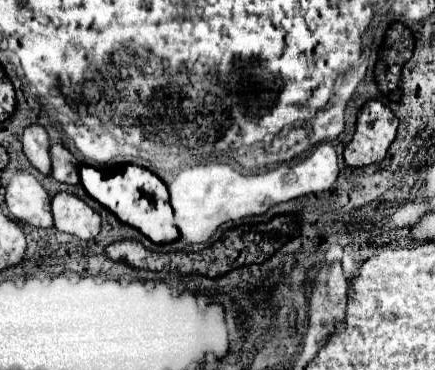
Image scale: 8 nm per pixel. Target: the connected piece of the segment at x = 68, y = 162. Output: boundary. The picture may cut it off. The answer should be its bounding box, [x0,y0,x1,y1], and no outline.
[49,143,79,185]

